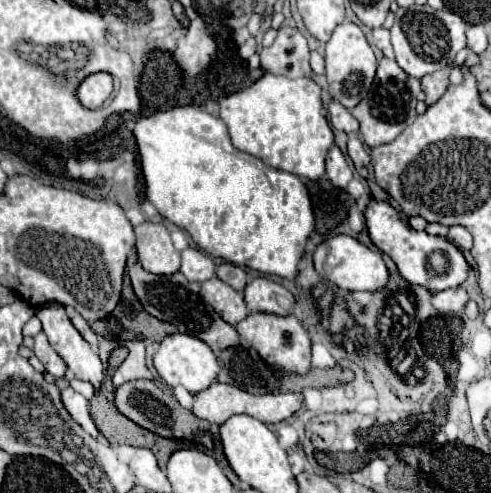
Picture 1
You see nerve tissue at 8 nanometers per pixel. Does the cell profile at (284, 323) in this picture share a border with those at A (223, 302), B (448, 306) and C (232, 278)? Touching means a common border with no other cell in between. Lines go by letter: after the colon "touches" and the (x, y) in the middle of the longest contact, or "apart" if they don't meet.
A: touches (242, 319)
B: apart
C: apart

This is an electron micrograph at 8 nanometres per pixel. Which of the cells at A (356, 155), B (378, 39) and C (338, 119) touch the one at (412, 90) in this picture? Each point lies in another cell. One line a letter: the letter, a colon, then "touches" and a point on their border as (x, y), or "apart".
A: touches (363, 141)
B: touches (387, 57)
C: touches (357, 121)

